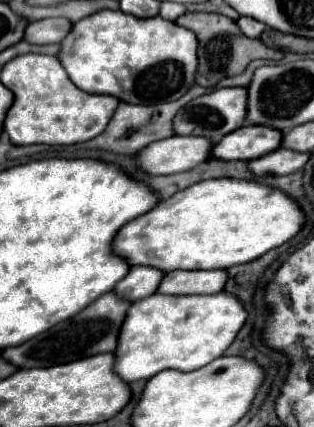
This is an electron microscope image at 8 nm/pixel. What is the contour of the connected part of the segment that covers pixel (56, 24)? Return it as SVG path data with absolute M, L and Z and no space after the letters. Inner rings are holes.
M40 19L40 21L32 21L32 23L28 23L28 27L24 31L24 41L32 43L32 45L60 43L68 35L70 27L72 27L72 23L68 19Z

